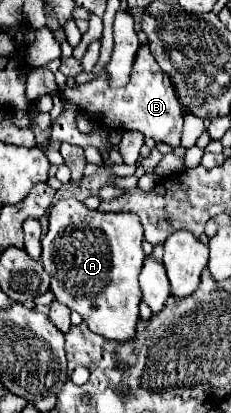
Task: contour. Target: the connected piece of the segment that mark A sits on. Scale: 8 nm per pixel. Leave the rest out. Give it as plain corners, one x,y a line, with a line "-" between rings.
75,198
59,200
51,208
49,232
41,240
43,244
41,262
51,276
51,292
55,294
57,302
65,304
71,310
77,310
85,320
85,324
103,338
117,342
129,342
131,338
135,338
135,330
139,322
139,304
143,298
137,280
145,260
141,242
143,242
143,228
135,214
89,210
85,204
79,204
79,200

